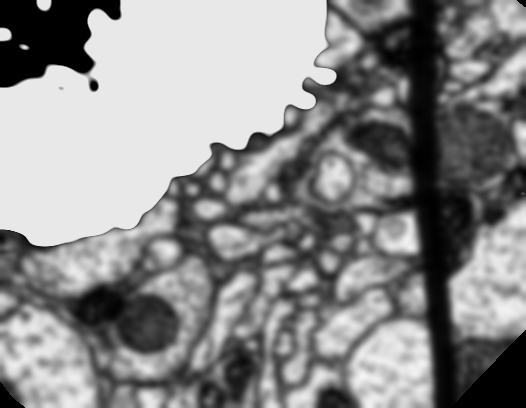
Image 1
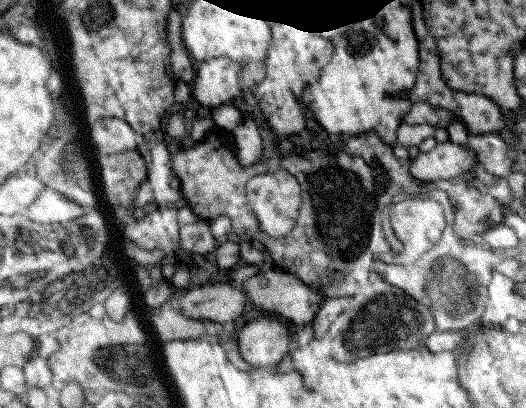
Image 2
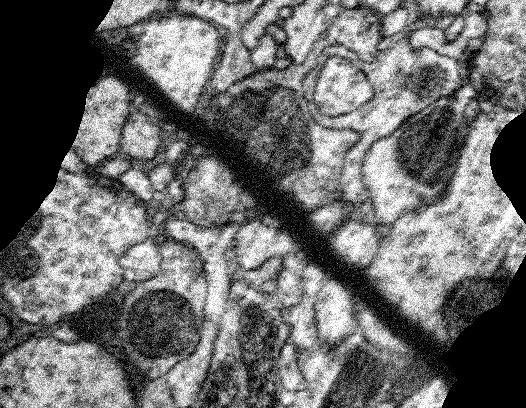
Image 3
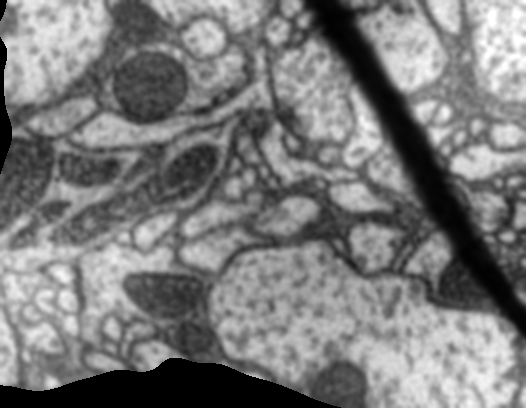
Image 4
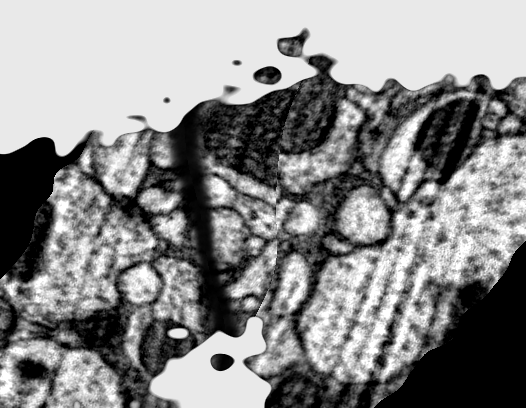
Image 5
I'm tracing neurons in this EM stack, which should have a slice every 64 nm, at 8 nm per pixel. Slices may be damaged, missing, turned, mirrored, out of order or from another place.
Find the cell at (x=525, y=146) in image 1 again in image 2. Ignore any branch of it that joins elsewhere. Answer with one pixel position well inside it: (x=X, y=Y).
(x=503, y=303)

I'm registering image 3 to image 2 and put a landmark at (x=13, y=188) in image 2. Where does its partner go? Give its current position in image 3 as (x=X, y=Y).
(x=152, y=407)

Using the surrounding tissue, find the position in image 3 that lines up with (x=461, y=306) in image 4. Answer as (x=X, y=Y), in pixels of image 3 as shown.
(x=454, y=154)

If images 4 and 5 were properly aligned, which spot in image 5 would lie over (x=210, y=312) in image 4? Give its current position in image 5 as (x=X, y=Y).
(x=338, y=374)

